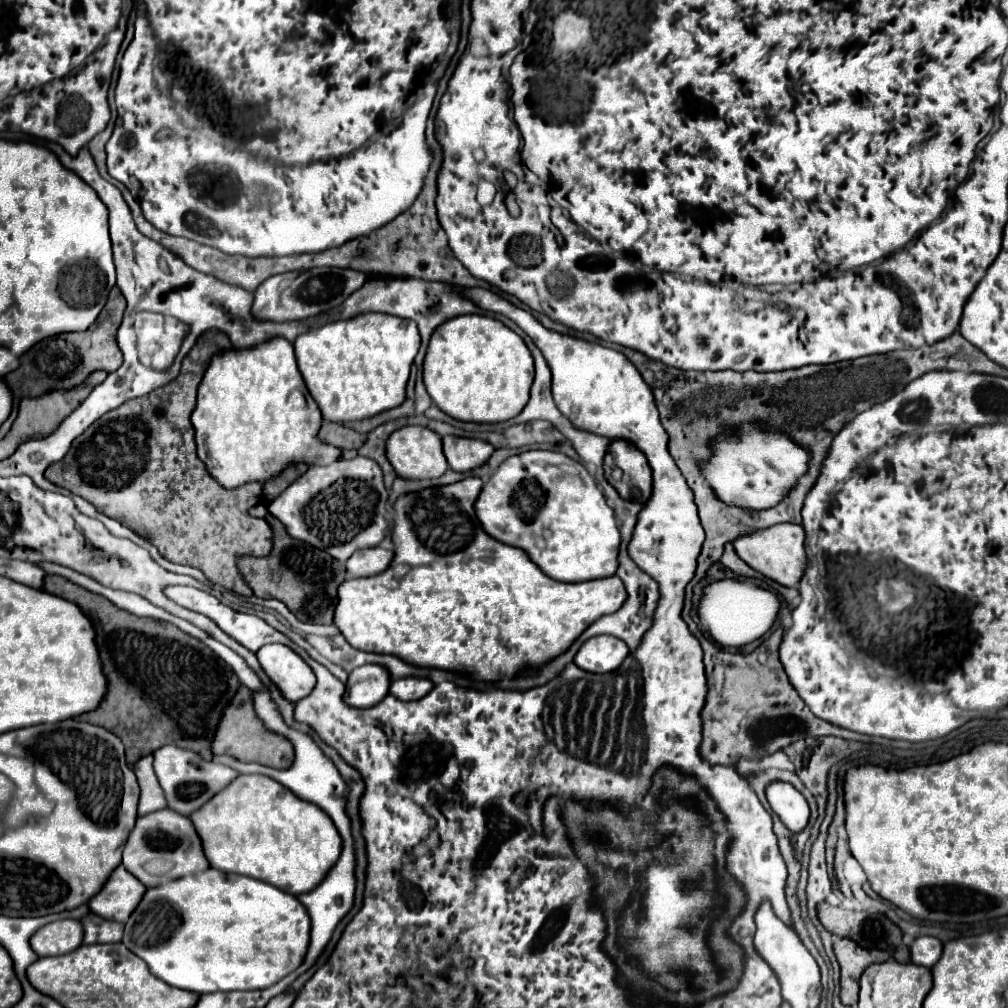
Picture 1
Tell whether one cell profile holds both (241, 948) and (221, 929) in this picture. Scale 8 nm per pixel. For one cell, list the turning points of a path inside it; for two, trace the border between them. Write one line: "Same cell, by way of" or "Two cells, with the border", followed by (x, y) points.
Same cell, by way of (224, 937)

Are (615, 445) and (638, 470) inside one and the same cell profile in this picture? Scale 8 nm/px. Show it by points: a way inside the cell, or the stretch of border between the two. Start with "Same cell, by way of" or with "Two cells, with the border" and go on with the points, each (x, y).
Same cell, by way of (627, 456)

